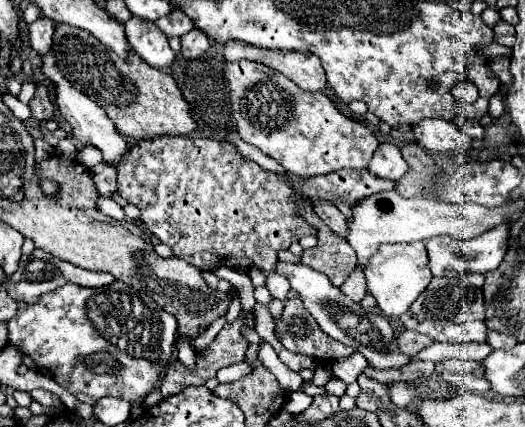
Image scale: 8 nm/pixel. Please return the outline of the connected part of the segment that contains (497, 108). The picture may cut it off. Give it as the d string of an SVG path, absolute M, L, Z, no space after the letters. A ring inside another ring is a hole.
M500 89L498 93L494 93L494 95L492 95L488 115L492 115L494 119L498 119L502 113L504 113L504 89Z

